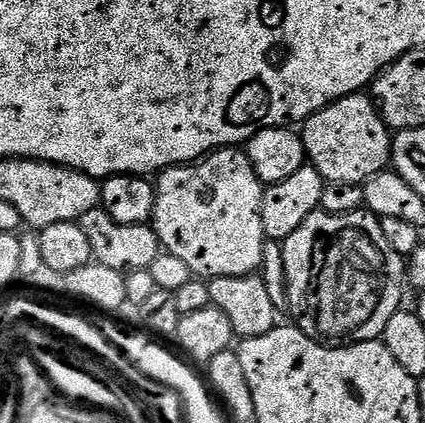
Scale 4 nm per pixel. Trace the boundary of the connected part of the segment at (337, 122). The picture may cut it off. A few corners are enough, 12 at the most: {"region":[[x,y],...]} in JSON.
{"region":[[362,93],[301,126],[326,181],[365,183],[392,161],[391,130]]}

